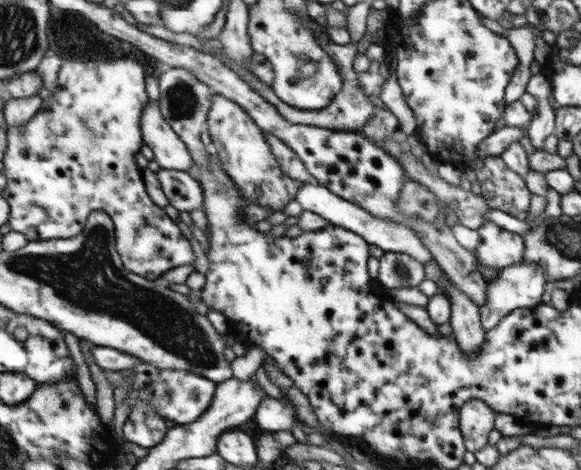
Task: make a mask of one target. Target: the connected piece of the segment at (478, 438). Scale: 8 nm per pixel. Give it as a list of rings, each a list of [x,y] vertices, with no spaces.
[[[472,399],[464,411],[459,411],[459,427],[464,427],[463,441],[467,451],[472,453],[484,450],[490,442],[494,429],[494,411],[480,399]]]

